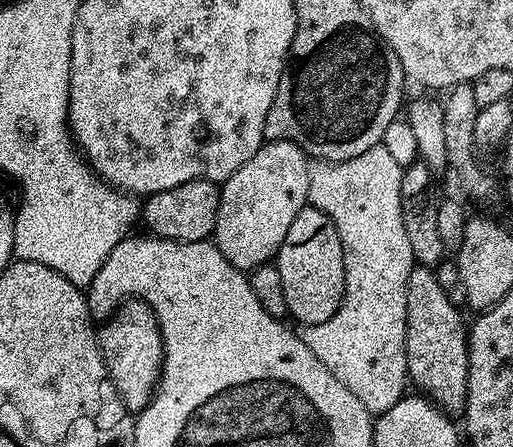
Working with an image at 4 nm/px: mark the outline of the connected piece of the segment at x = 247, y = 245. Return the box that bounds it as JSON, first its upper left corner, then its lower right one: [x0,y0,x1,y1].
[211,140,310,274]

